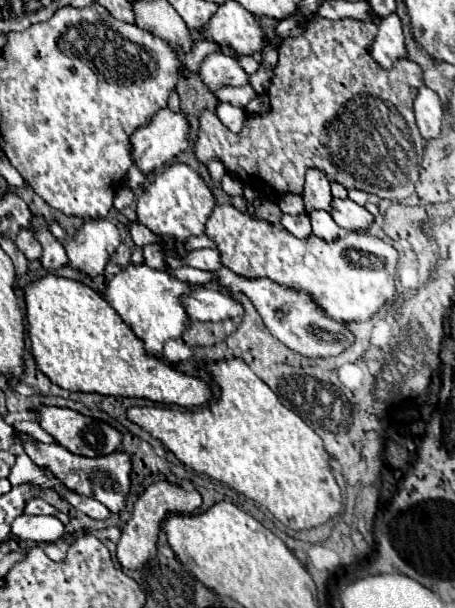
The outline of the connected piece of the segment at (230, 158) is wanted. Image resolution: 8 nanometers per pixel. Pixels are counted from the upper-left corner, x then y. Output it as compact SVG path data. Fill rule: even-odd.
M316 18L308 24L306 32L298 38L286 38L282 44L280 44L280 50L278 50L278 64L274 68L274 76L272 76L272 82L268 86L268 98L270 98L270 110L266 114L254 114L254 116L248 116L244 120L244 128L234 134L230 132L214 112L210 110L202 110L200 114L200 132L198 132L198 138L194 142L194 156L198 162L202 164L208 164L210 160L218 158L224 168L240 178L240 180L254 180L262 186L264 192L272 192L272 194L286 194L286 192L294 192L294 194L302 194L302 188L304 188L304 172L308 168L318 168L322 172L326 172L328 180L330 182L338 182L342 184L346 190L348 188L356 188L356 190L364 190L364 192L370 192L370 194L376 194L378 198L386 198L386 200L404 200L408 198L412 192L414 192L414 170L418 168L418 152L416 152L416 146L422 142L420 140L420 134L418 134L418 128L414 124L414 114L412 114L412 100L418 92L418 86L422 84L422 70L416 62L412 60L400 60L396 62L390 70L384 72L384 68L380 68L372 58L370 58L370 46L372 46L372 40L376 36L376 24L374 22L358 22L358 20L338 20L338 22L330 22L326 18ZM332 142L338 142L338 160L330 154L330 146Z

